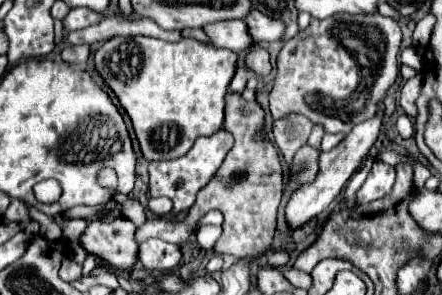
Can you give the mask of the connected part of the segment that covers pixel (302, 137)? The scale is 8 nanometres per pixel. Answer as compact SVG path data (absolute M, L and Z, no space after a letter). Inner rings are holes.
M293 114L289 118L283 118L283 120L277 120L273 124L275 144L279 146L287 166L291 166L297 150L307 144L311 128L313 128L313 124L307 118L299 118L297 114Z

